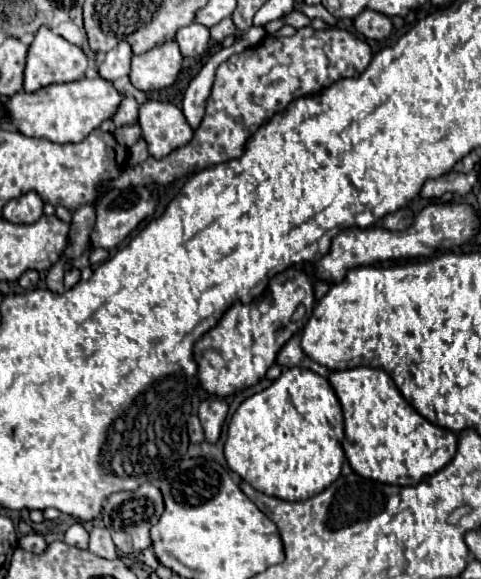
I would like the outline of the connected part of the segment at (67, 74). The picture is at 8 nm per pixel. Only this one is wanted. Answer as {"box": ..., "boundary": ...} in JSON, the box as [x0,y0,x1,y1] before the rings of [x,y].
{"box":[24,27,88,93],"boundary":[[[40,27],[28,49],[28,59],[26,59],[26,69],[24,69],[24,91],[34,93],[52,83],[70,83],[70,81],[84,79],[86,65],[88,61],[80,47],[68,43],[64,37],[52,33],[48,27]]]}

